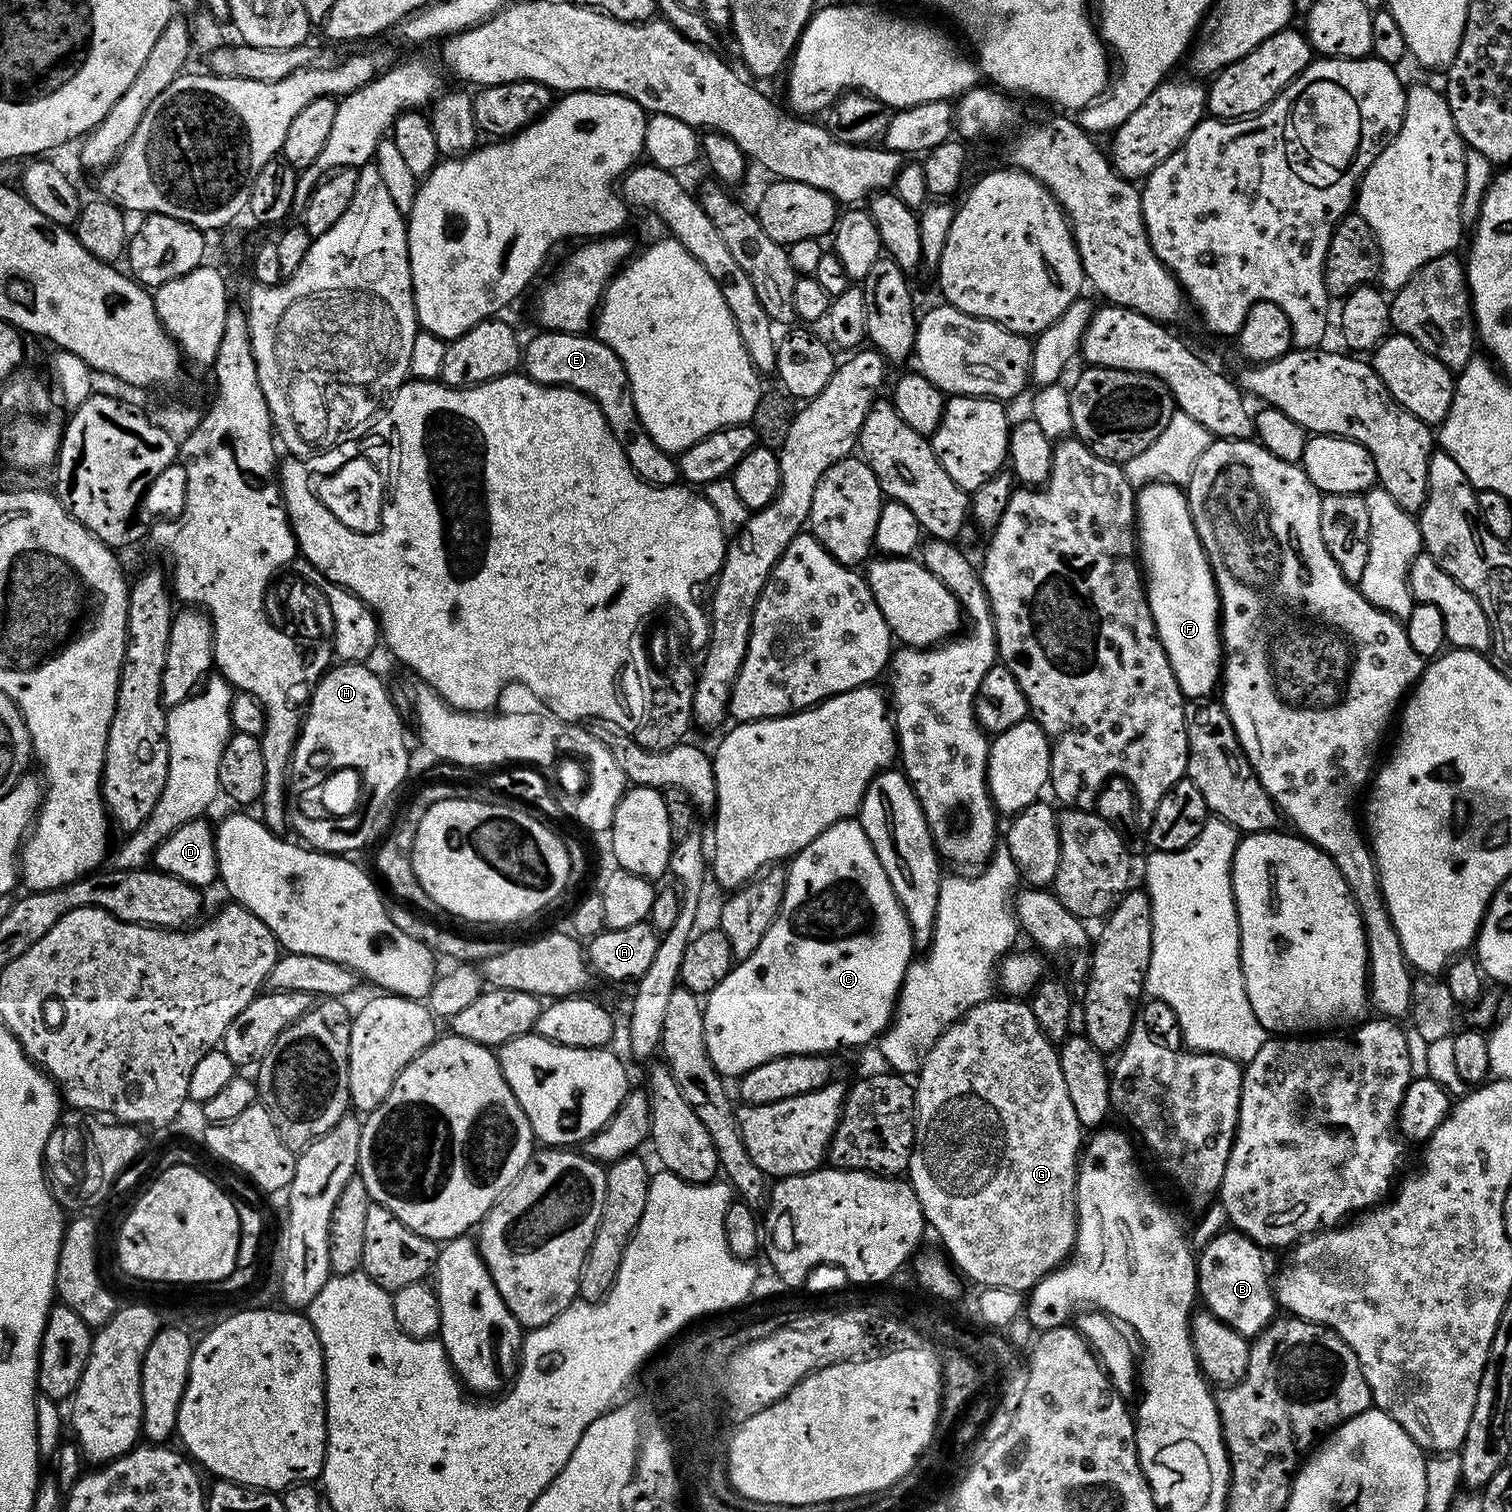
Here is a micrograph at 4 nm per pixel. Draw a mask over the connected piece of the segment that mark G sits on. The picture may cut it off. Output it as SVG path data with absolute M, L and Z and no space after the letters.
M989 998L983 1000L978 1006L974 1006L964 1016L961 1016L957 1022L949 1024L944 1029L943 1034L934 1041L931 1048L928 1049L926 1055L923 1057L922 1063L918 1068L918 1075L914 1080L914 1087L916 1089L916 1133L914 1134L914 1142L912 1143L912 1153L910 1154L910 1162L908 1163L908 1171L906 1173L907 1179L910 1181L914 1194L918 1198L918 1202L924 1211L924 1219L927 1227L932 1228L940 1235L940 1240L944 1243L943 1251L946 1253L949 1261L965 1277L969 1276L977 1286L984 1288L1008 1288L1010 1291L1019 1292L1021 1294L1027 1293L1039 1282L1044 1275L1052 1272L1053 1269L1059 1267L1064 1261L1067 1261L1072 1249L1076 1245L1076 1165L1078 1163L1078 1153L1082 1148L1082 1129L1078 1122L1078 1114L1074 1114L1074 1105L1070 1102L1070 1094L1066 1090L1066 1082L1062 1078L1062 1066L1060 1065L1059 1051L1054 1047L1053 1041L1047 1040L1042 1034L1042 1030L1038 1026L1038 1022L1032 1013L1031 1003L1025 1002L1020 998L1000 998L1004 1000L996 1000L997 998Z

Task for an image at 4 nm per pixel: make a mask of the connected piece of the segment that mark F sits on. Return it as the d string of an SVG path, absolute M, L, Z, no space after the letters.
M1153 482L1143 485L1135 493L1135 497L1138 560L1146 569L1148 605L1152 611L1152 621L1156 623L1156 637L1162 642L1164 652L1174 670L1174 678L1184 691L1185 697L1211 697L1208 695L1215 688L1217 691L1222 680L1220 596L1216 592L1216 580L1212 577L1208 556L1194 530L1187 495L1175 484Z

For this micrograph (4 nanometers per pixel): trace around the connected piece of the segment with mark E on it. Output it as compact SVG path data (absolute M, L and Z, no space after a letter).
M547 330L537 333L529 344L527 341L523 345L523 375L539 384L573 388L589 396L602 410L614 438L618 438L630 466L639 474L641 480L647 484L656 484L660 488L677 483L680 480L677 461L669 453L663 452L658 442L650 438L650 434L646 434L638 418L622 358L618 358L618 354L610 350L610 346L606 346L592 334Z

